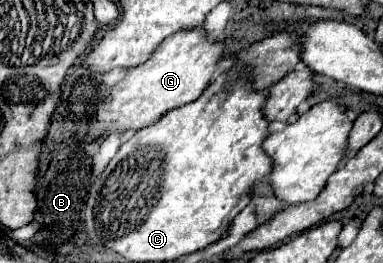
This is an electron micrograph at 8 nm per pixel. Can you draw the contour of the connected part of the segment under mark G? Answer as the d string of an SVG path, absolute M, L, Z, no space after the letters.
M200 28L182 30L168 36L158 50L144 64L130 68L126 76L96 104L92 126L88 128L86 140L94 142L104 134L140 130L158 122L168 110L194 102L208 86L218 60L222 58L224 44L210 42Z

